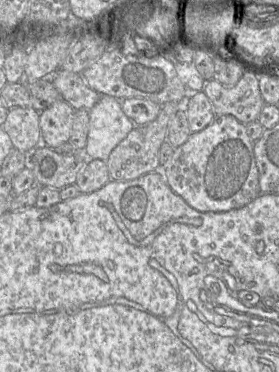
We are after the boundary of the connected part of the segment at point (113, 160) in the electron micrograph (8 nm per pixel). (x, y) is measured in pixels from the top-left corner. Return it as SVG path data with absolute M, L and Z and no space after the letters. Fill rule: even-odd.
M169 102L162 105L160 113L154 121L143 126L136 126L111 152L106 163L112 180L130 181L159 169L161 145L167 139L168 125L175 113L180 109L181 104Z

